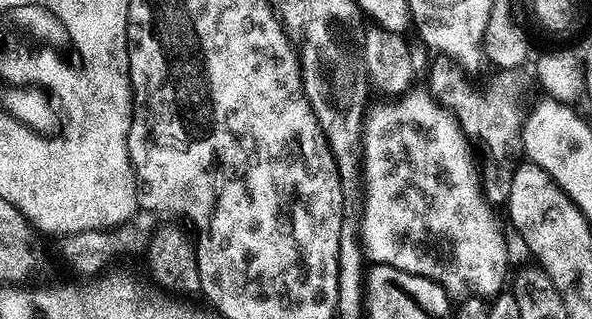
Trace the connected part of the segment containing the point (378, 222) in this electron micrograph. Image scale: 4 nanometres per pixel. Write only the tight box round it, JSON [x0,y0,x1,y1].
[360,88,510,300]

